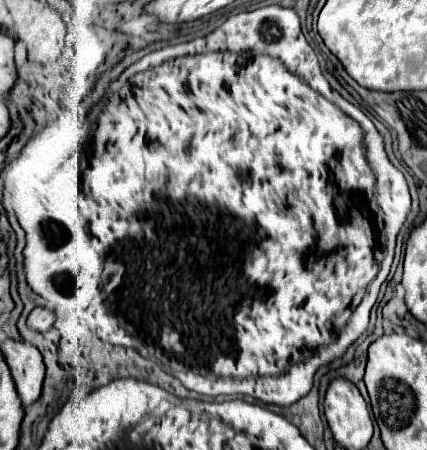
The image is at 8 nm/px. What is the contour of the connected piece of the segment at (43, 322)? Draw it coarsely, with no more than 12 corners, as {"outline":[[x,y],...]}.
{"outline":[[35,308],[27,326],[47,332],[55,314],[47,308]]}

